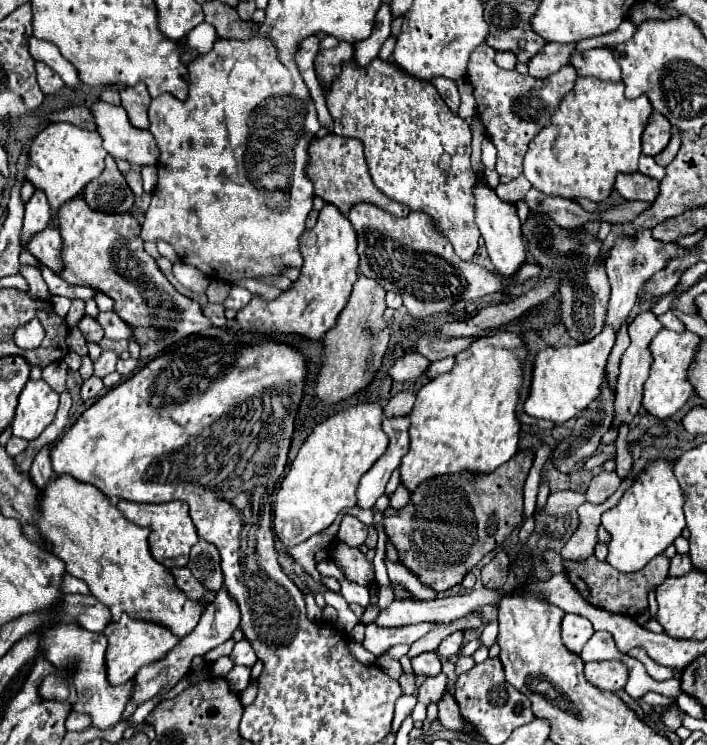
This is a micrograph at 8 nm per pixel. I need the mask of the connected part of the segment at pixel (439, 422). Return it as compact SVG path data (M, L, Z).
M499 330L493 336L475 340L467 350L457 354L455 368L449 374L437 376L421 386L409 414L409 452L399 466L401 484L409 492L415 492L427 478L443 474L489 474L515 456L519 442L515 406L523 382L521 358L521 336Z

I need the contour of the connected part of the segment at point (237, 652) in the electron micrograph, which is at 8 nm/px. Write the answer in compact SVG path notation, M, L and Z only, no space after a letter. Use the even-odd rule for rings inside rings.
M247 640L235 642L229 658L231 658L231 662L233 662L235 666L247 666L247 668L251 668L251 666L257 662L257 656L255 656L251 644L247 644Z

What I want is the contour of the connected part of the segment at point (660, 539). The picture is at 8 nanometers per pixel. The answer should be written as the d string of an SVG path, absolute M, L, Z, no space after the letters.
M665 458L649 462L645 472L641 472L637 482L625 492L621 502L607 510L601 520L603 528L611 536L607 562L619 572L637 572L651 558L665 552L665 548L671 546L685 528L683 494L679 482L675 480L673 464L669 464Z

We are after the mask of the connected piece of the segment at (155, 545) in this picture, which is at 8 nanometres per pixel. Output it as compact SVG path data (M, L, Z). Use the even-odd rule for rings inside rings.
M121 500L117 508L125 514L127 520L131 520L137 526L147 526L151 530L149 536L149 550L151 556L163 564L165 568L177 568L177 566L187 566L189 562L189 550L193 544L199 542L199 534L195 530L195 524L189 516L187 504L175 500L175 502L165 502L165 504L137 504L137 502L125 502Z

